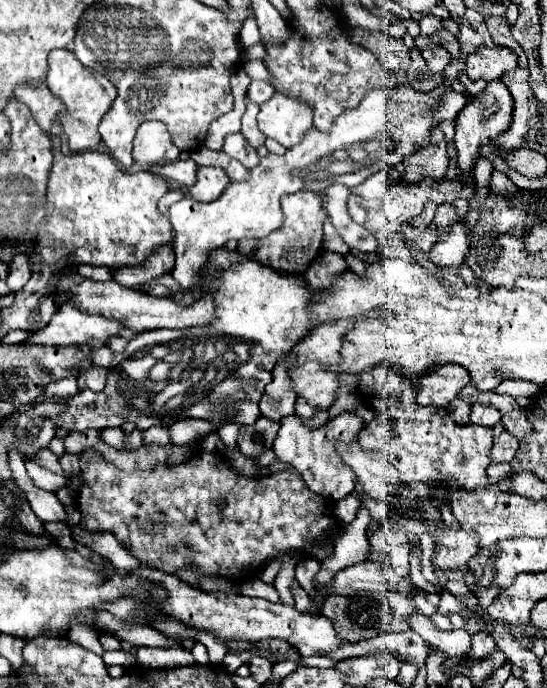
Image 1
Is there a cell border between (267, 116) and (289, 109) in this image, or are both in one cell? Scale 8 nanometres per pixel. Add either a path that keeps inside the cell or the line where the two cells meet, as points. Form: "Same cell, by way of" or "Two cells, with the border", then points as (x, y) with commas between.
Same cell, by way of (268, 117)

